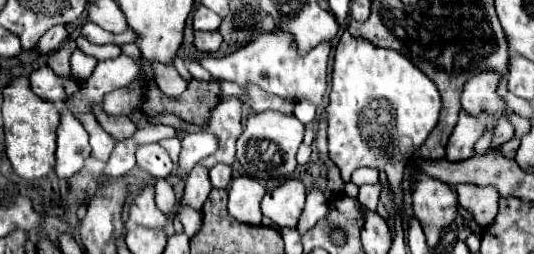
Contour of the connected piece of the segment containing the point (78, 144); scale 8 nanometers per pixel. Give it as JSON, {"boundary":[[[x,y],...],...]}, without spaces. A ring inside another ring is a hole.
{"boundary":[[[62,114],[62,122],[58,126],[58,148],[56,148],[56,166],[54,172],[60,180],[72,178],[84,164],[90,154],[88,134],[82,124],[70,114]]]}

